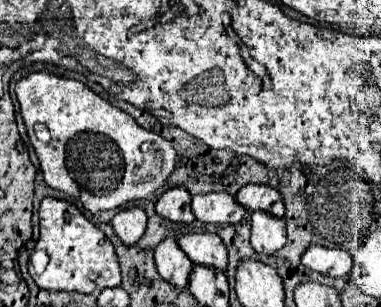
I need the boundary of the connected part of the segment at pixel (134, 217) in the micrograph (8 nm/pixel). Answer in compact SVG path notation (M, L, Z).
M142 208L120 210L112 220L112 228L114 228L116 236L122 240L122 244L132 246L144 236L146 212Z

